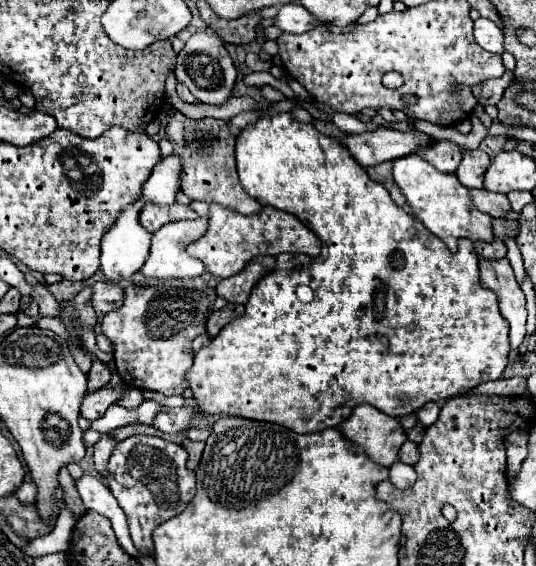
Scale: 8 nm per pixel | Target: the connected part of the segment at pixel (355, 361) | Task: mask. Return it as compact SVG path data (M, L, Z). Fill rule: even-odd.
M278 113L274 117L258 119L256 123L242 129L242 133L238 135L238 141L236 141L236 163L238 163L240 183L250 197L254 197L262 205L272 205L272 207L284 209L286 213L296 215L304 225L308 225L320 237L320 241L324 245L322 245L322 253L318 257L278 255L276 269L272 269L266 277L262 277L262 281L258 281L258 285L254 285L250 299L246 303L244 315L236 317L230 325L226 325L218 333L218 337L214 337L210 341L210 345L202 347L194 355L194 365L186 373L186 379L188 379L188 385L194 393L194 397L198 399L198 407L204 413L238 415L238 417L246 417L246 419L278 423L278 425L298 431L298 433L314 433L314 431L322 431L328 427L338 427L352 413L352 409L362 403L368 403L390 417L402 417L402 415L414 413L428 401L450 399L450 397L456 397L460 393L474 389L480 383L502 377L506 363L508 363L508 353L510 353L508 323L498 309L498 295L494 291L482 287L482 283L478 279L478 255L468 239L458 239L458 251L452 253L412 213L406 213L402 207L398 207L392 201L390 193L380 183L372 181L366 175L366 171L350 157L350 153L346 153L346 149L342 149L340 141L322 135L310 123L294 121L290 113Z

